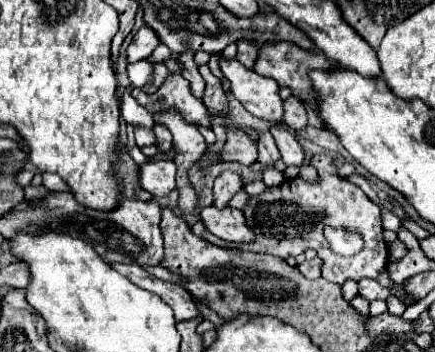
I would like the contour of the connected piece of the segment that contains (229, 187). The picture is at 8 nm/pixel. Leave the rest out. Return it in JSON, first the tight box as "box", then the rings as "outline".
{"box":[213,171,243,209],"outline":[[[225,171],[223,175],[219,175],[215,179],[215,187],[213,187],[213,207],[217,209],[225,209],[229,205],[229,201],[233,199],[233,195],[243,187],[241,177],[237,173]]]}

